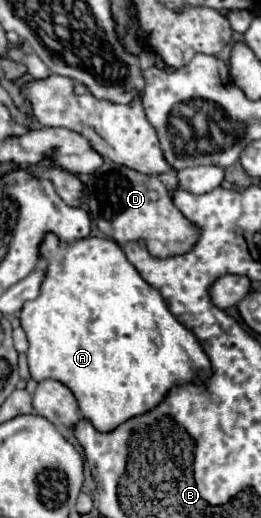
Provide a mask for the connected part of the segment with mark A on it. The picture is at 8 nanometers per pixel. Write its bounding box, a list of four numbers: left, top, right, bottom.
[19,232,211,430]

